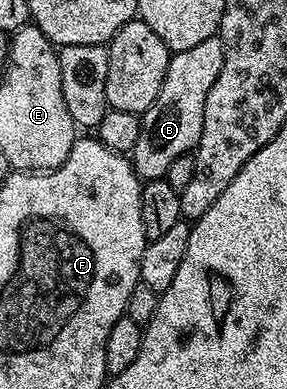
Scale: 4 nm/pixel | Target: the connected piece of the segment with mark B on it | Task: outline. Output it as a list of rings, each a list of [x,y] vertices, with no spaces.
[[[217,35],[204,39],[204,43],[196,43],[196,47],[188,47],[188,51],[171,56],[156,103],[140,114],[140,139],[136,139],[132,164],[143,182],[165,178],[168,167],[197,146],[204,127],[204,99],[208,91],[212,91],[212,83],[216,83],[220,67],[224,67],[224,51],[222,39]]]

